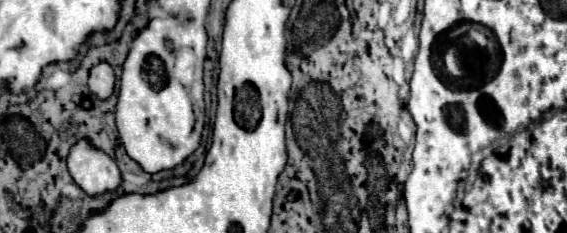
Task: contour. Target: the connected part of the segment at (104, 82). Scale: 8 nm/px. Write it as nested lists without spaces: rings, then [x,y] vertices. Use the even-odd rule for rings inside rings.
[[[99,63],[89,75],[89,89],[99,99],[109,99],[115,91],[115,73],[107,63]]]

